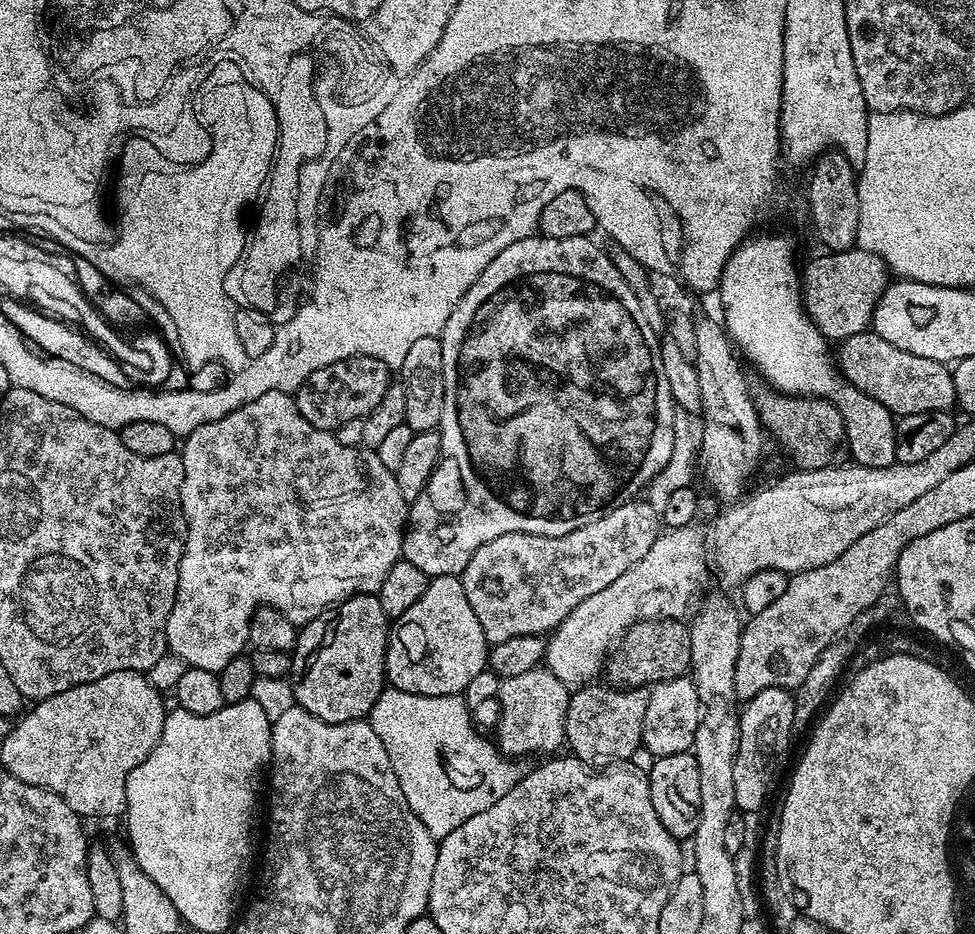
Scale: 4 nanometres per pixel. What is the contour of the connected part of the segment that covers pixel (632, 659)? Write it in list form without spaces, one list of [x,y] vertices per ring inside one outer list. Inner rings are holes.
[[[643,620],[633,625],[624,633],[622,642],[615,645],[614,651],[607,657],[606,674],[613,685],[627,686],[629,688],[642,688],[655,686],[663,680],[673,680],[685,675],[690,668],[690,638],[689,625],[680,620]]]

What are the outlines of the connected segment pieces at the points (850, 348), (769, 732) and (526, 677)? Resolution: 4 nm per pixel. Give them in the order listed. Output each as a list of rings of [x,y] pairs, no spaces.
[[[875,330],[847,337],[839,348],[838,367],[849,385],[876,399],[897,417],[952,412],[957,407],[954,378],[947,363],[898,350]]]
[[[767,688],[751,697],[740,713],[740,741],[734,762],[734,802],[741,813],[756,812],[768,800],[768,787],[792,744],[793,693],[787,688]]]
[[[544,666],[501,679],[498,693],[498,701],[500,700],[498,747],[501,753],[509,758],[532,756],[535,752],[555,753],[557,751],[555,748],[565,743],[564,719],[569,695],[569,685],[559,680]]]

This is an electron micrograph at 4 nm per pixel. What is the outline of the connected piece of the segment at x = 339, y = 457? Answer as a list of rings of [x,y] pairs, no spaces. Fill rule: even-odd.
[[[289,393],[262,394],[262,398],[254,398],[254,402],[226,414],[226,418],[206,422],[203,428],[183,437],[179,455],[184,467],[180,501],[188,527],[188,537],[184,543],[178,574],[176,605],[174,610],[170,610],[170,618],[166,622],[166,638],[168,652],[182,658],[187,667],[210,670],[218,674],[222,666],[226,666],[226,662],[241,655],[245,651],[244,647],[249,647],[250,622],[258,608],[277,608],[282,614],[286,614],[286,618],[290,618],[290,622],[298,626],[309,624],[326,609],[335,608],[352,596],[379,593],[382,582],[386,582],[386,574],[390,574],[390,566],[394,566],[394,562],[401,559],[410,504],[402,498],[402,490],[398,490],[396,473],[382,466],[382,458],[378,458],[375,450],[363,446],[342,446],[342,442],[338,442],[332,432],[323,432],[320,428],[310,426],[310,422],[302,418],[295,399]]]

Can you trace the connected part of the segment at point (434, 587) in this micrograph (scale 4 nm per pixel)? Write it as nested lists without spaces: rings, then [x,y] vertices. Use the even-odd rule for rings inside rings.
[[[433,576],[426,586],[426,594],[406,610],[406,614],[395,617],[388,634],[386,654],[386,680],[391,687],[403,692],[423,696],[460,696],[471,684],[475,685],[479,674],[489,667],[490,645],[482,634],[482,622],[474,615],[474,609],[462,590],[459,576]]]

